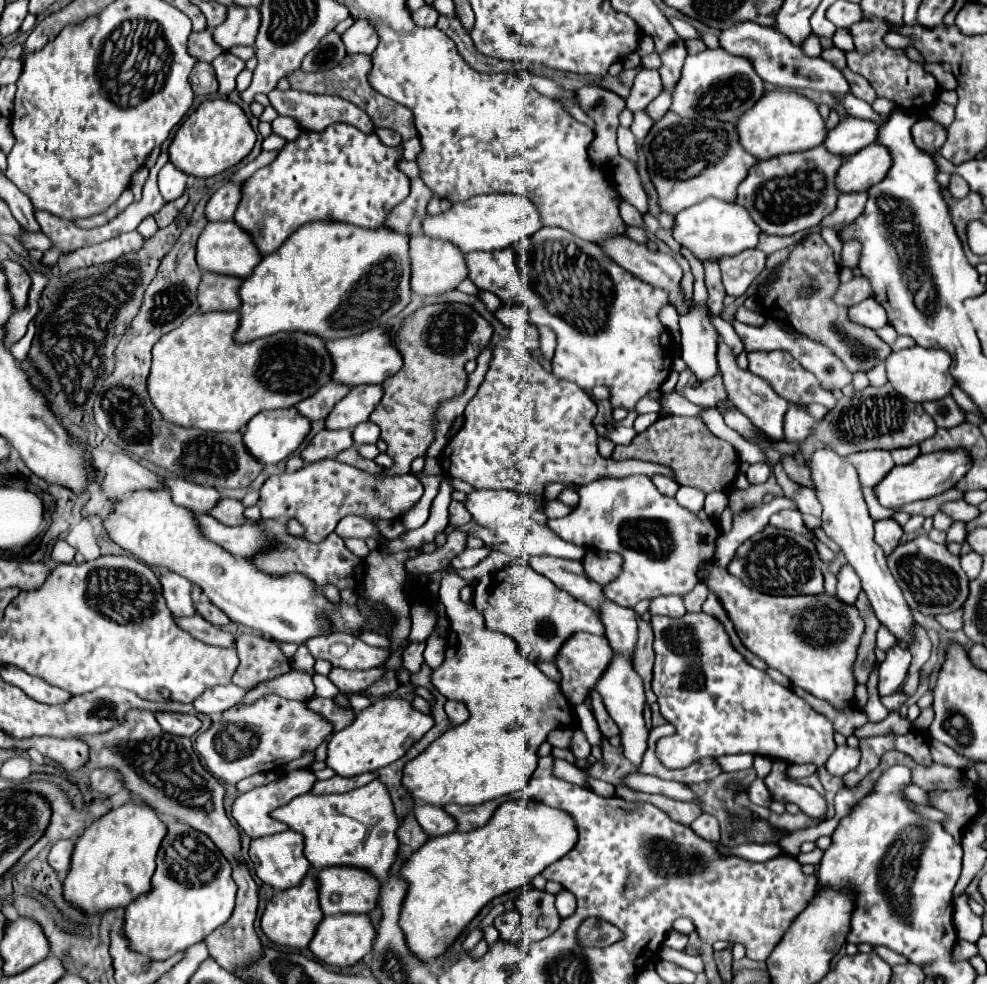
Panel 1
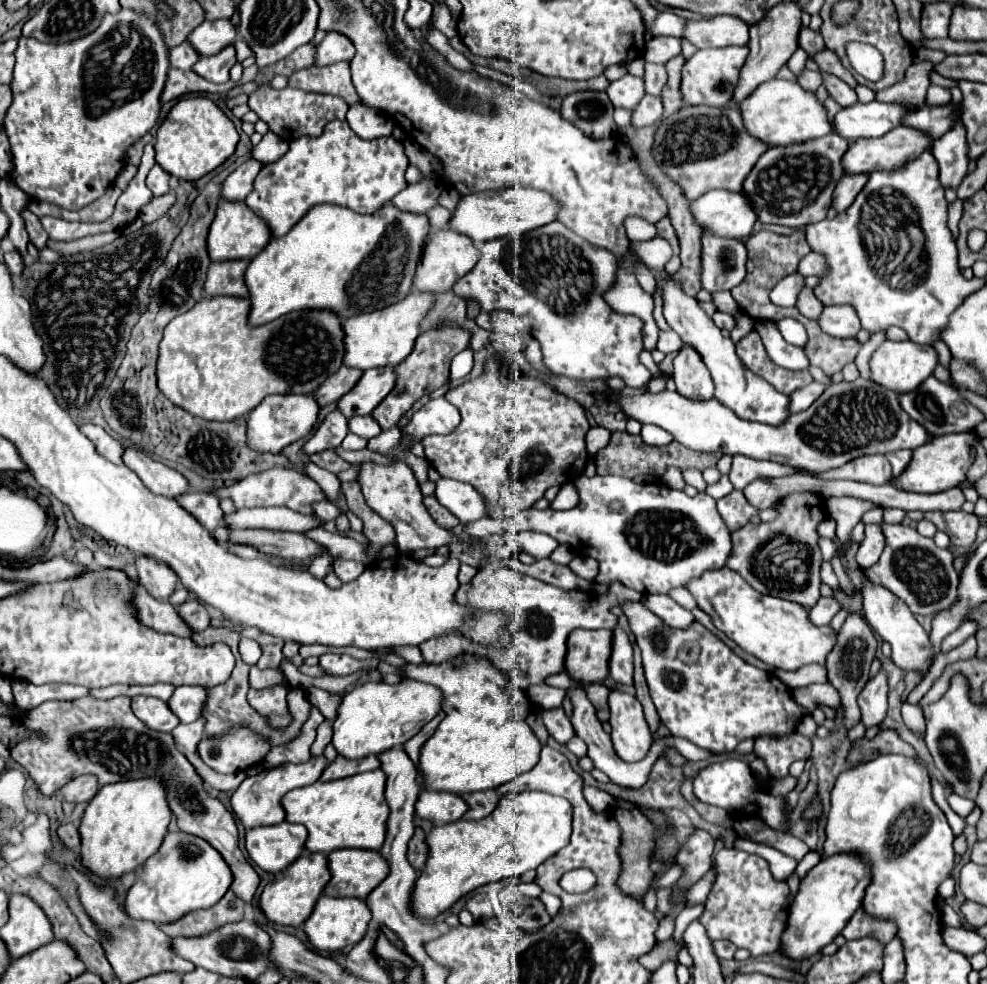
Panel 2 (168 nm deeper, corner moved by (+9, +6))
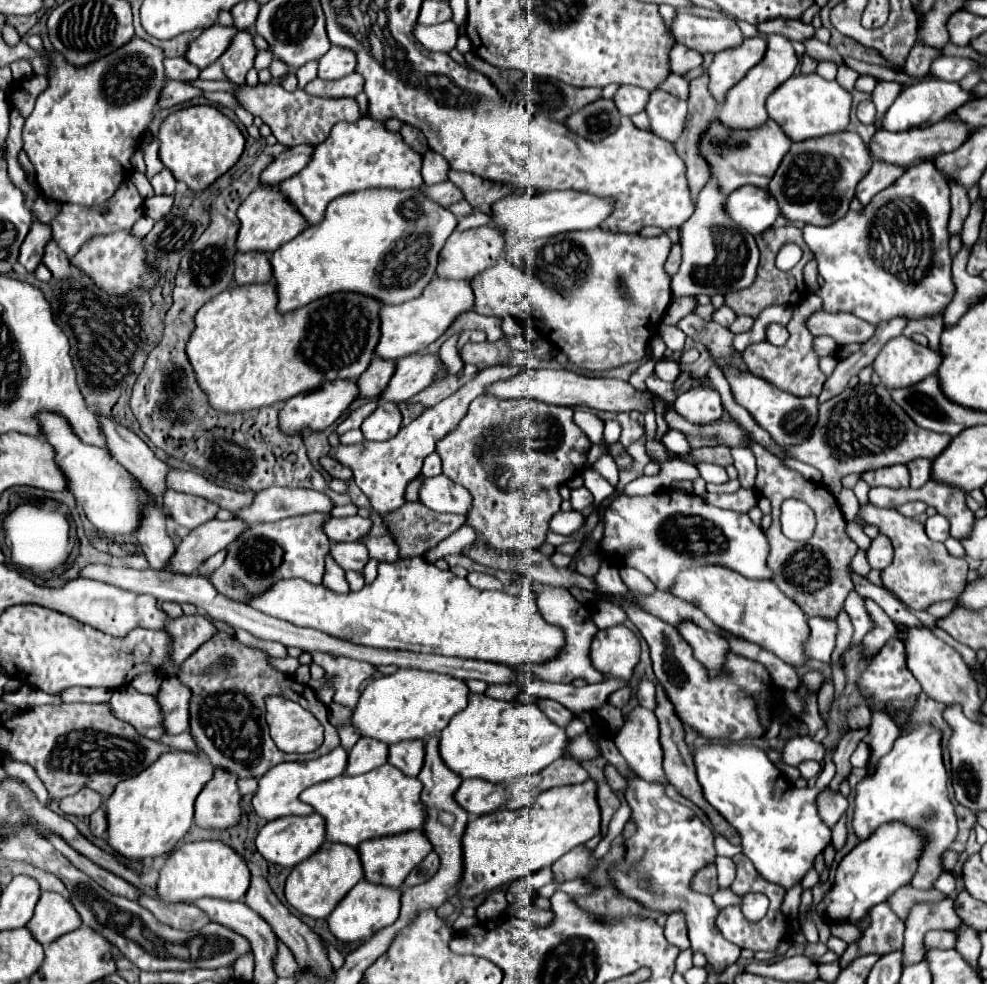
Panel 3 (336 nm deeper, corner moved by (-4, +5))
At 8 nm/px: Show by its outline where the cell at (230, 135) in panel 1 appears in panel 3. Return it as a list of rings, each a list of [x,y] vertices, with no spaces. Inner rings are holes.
[[[191,105],[171,113],[159,129],[159,157],[177,181],[187,183],[193,191],[207,189],[217,177],[229,171],[245,149],[241,129],[213,105]]]

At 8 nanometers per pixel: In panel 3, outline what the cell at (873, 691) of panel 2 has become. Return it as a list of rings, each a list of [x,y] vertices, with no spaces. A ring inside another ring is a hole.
[[[875,711],[871,717],[871,725],[869,725],[869,733],[863,739],[865,743],[869,743],[871,747],[871,763],[869,763],[869,771],[871,765],[875,765],[875,761],[879,757],[883,757],[885,753],[891,751],[895,739],[901,735],[899,725],[883,711]]]

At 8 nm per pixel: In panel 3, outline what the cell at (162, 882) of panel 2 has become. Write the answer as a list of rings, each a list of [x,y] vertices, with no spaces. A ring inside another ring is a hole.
[[[197,841],[183,843],[177,847],[167,863],[163,865],[157,881],[157,899],[161,903],[191,903],[203,897],[225,899],[225,901],[241,901],[249,889],[249,867],[247,863],[225,843],[221,841]]]

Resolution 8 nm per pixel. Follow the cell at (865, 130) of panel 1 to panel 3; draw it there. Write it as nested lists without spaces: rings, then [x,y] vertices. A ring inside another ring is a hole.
[[[931,79],[931,81],[925,81],[925,83],[905,87],[903,93],[895,99],[895,103],[883,115],[881,129],[891,131],[891,133],[901,133],[901,131],[913,129],[913,127],[927,127],[935,121],[945,119],[959,105],[963,105],[963,101],[969,101],[969,99],[971,99],[971,95],[967,91],[961,91],[961,87],[957,83],[951,85],[951,83],[939,81],[939,79]]]

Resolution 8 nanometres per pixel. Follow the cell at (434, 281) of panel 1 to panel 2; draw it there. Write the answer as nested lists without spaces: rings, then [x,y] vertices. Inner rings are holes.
[[[436,230],[430,232],[424,244],[424,258],[416,268],[414,276],[414,288],[422,292],[446,292],[454,286],[456,280],[460,280],[474,264],[478,262],[478,250],[472,244],[472,240],[466,234],[458,234],[456,230]]]

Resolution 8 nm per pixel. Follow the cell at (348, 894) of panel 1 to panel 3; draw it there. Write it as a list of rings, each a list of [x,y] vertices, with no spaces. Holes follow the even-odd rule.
[[[417,829],[415,833],[403,833],[403,837],[383,837],[375,841],[365,841],[363,845],[357,847],[357,851],[359,851],[363,871],[365,871],[365,881],[399,889],[405,877],[411,873],[411,869],[419,861],[423,861],[423,857],[431,851],[431,843],[423,835],[423,831]]]

